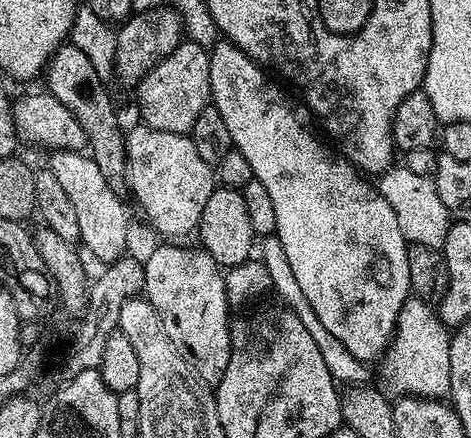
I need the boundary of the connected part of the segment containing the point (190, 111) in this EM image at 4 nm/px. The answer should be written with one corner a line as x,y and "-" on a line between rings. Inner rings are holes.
184,40
171,54
164,56
148,76
144,76
136,87
138,93
138,110
142,113
141,121
152,128
160,128
160,132
176,132
189,135
192,124
204,112
206,106
211,105
210,96
210,56
207,47
195,42

